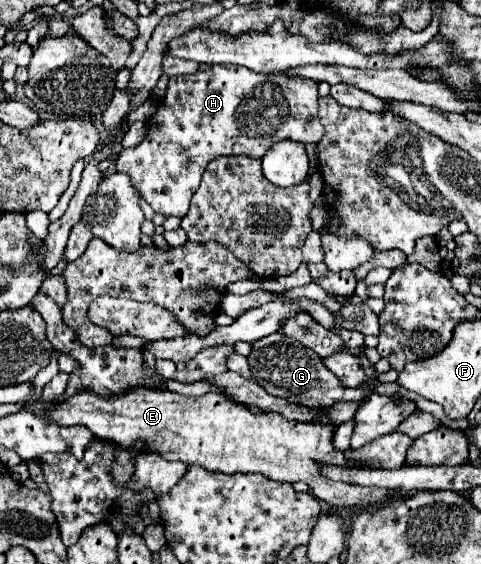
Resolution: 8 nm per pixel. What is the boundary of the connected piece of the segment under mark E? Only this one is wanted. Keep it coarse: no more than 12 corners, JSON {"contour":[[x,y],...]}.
{"contour":[[80,391],[24,407],[60,427],[220,473],[306,481],[316,499],[392,495],[354,467],[334,427],[252,415],[220,393]]}

